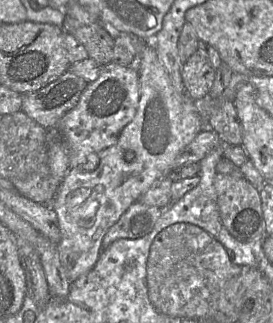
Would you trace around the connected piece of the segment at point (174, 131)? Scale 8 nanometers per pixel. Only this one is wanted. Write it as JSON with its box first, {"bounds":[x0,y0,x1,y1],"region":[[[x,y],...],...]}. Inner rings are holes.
{"bounds":[50,43,204,285],"region":[[[151,43],[146,44],[140,54],[137,70],[140,101],[135,117],[121,131],[116,144],[98,154],[99,163],[95,169],[88,171],[83,169],[83,165],[69,169],[52,204],[50,204],[58,217],[61,230],[58,252],[70,285],[94,267],[102,252],[102,241],[109,228],[153,183],[168,177],[168,174],[174,169],[174,162],[178,155],[203,130],[204,123],[196,107],[196,102],[188,96],[183,98],[173,88],[157,51]]]}

